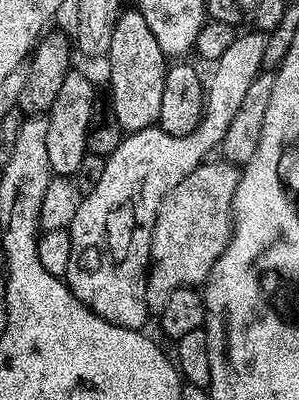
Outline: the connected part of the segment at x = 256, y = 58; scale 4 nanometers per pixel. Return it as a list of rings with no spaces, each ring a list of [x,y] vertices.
[[[261,32],[238,33],[237,38],[223,52],[223,56],[215,63],[217,75],[207,86],[205,117],[187,136],[171,136],[154,124],[145,130],[134,130],[122,137],[119,148],[105,159],[103,176],[99,184],[90,194],[84,195],[79,202],[79,212],[73,214],[73,223],[67,229],[71,236],[71,264],[67,264],[67,272],[63,281],[69,290],[91,312],[103,316],[111,324],[119,324],[119,328],[131,328],[144,331],[145,321],[151,318],[147,304],[147,280],[149,279],[149,253],[151,252],[151,236],[155,232],[155,220],[159,212],[159,204],[194,168],[210,157],[209,154],[220,147],[223,136],[227,136],[227,128],[239,112],[243,104],[243,96],[247,96],[247,88],[251,88],[251,80],[262,73],[263,52],[266,35]]]

